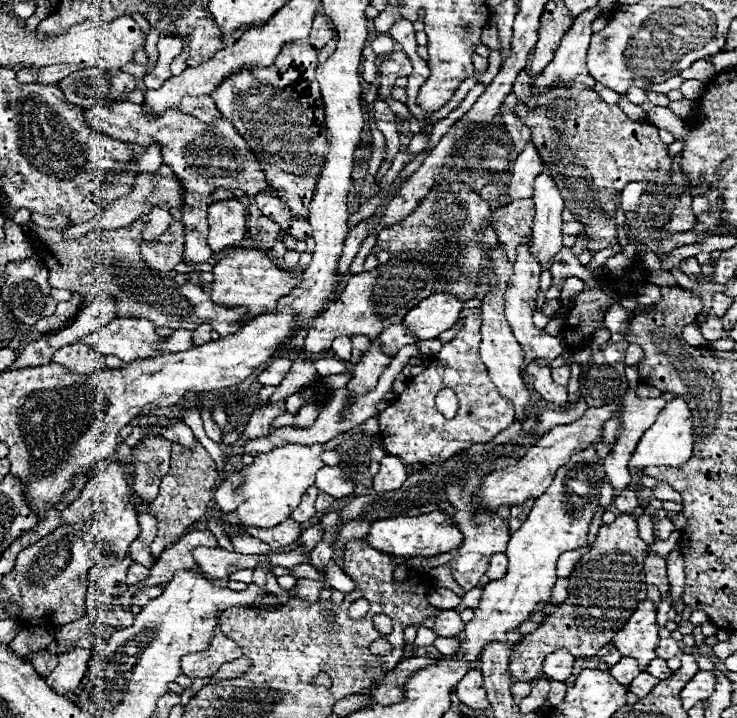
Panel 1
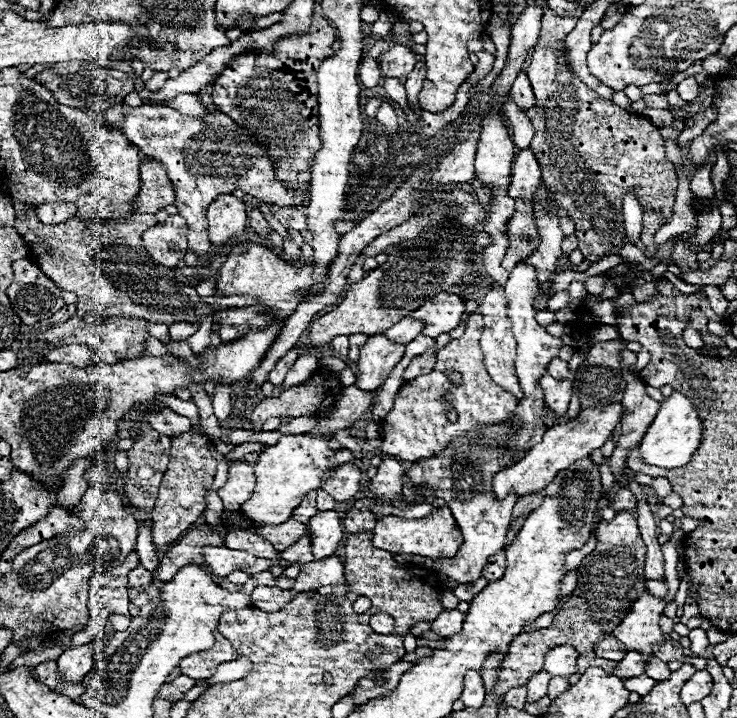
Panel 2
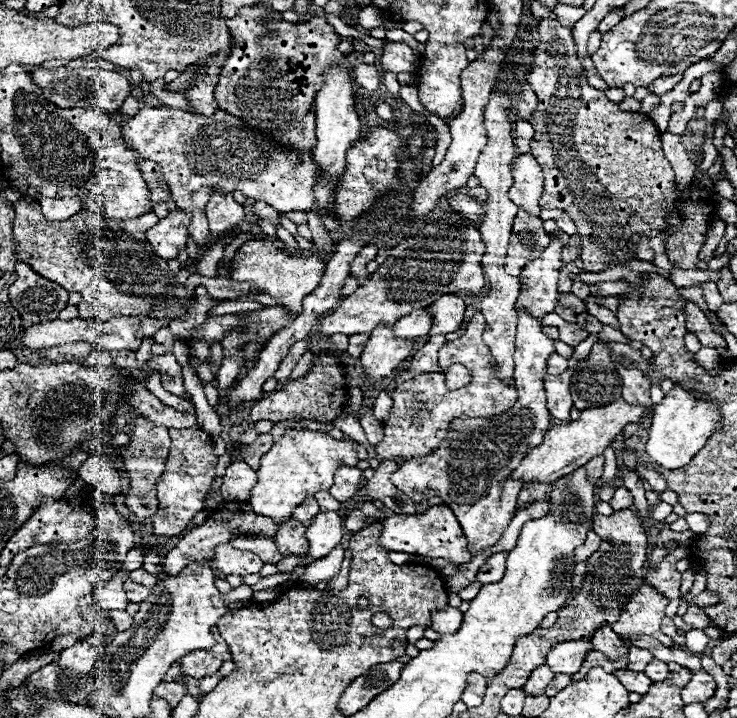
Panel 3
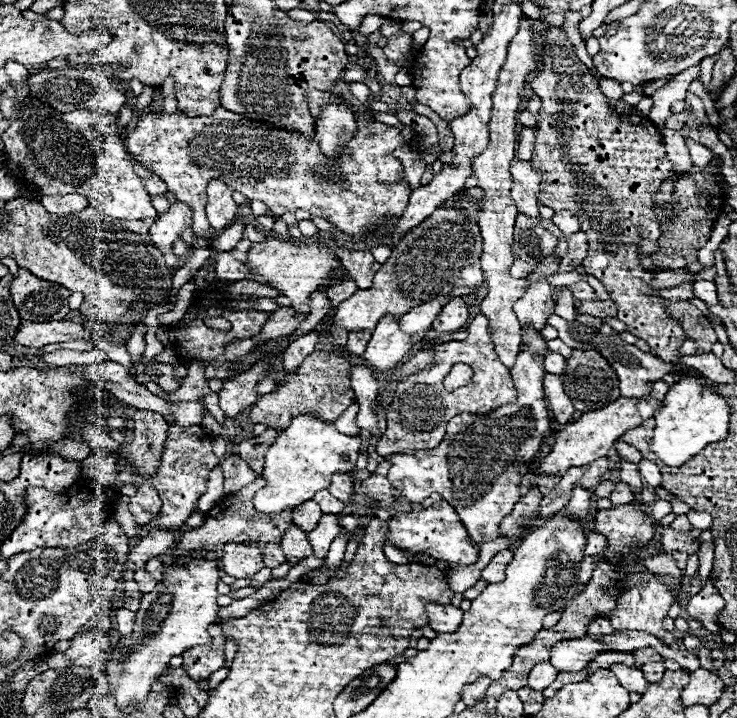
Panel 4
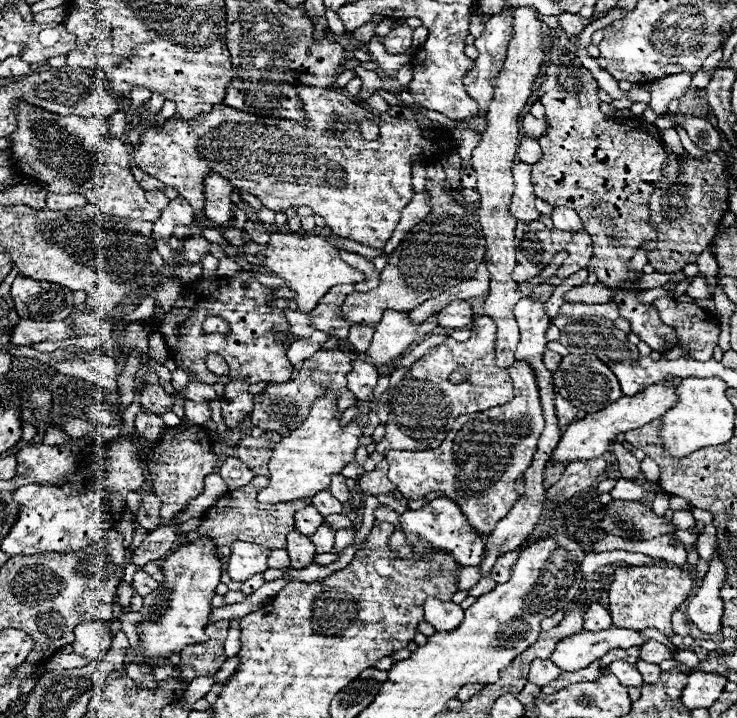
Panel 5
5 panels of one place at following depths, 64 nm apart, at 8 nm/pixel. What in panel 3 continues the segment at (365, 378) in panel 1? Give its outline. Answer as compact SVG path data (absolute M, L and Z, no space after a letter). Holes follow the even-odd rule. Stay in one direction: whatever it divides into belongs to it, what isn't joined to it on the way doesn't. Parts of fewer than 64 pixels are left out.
M382 324L382 328L376 328L360 356L366 378L370 382L380 382L390 376L400 366L400 362L410 356L412 346L414 340L402 340L394 336L392 326Z

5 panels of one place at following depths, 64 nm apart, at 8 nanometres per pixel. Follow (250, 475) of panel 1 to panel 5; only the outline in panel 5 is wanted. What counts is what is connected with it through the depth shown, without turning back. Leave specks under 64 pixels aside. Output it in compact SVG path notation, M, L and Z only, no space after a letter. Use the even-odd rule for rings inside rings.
M324 392L312 406L308 418L300 424L300 428L292 430L290 436L282 438L276 448L274 456L270 460L270 484L258 492L258 502L260 504L278 504L278 502L290 502L298 498L312 498L316 492L326 490L330 484L330 474L338 474L346 464L356 462L356 448L358 438L362 436L364 428L356 424L358 416L364 416L372 410L372 398L368 400L358 400L356 398L356 408L358 414L352 418L348 426L340 426L340 412L336 408L338 392Z

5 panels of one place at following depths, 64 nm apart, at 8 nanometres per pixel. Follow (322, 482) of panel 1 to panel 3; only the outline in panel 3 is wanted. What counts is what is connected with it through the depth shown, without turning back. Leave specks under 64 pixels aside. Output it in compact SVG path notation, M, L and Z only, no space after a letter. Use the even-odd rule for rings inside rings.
M350 466L338 468L338 472L334 474L334 484L330 486L328 492L330 492L336 500L340 500L340 502L350 500L350 498L356 494L356 490L358 490L360 474L362 474L362 472L360 472L358 468L350 468Z

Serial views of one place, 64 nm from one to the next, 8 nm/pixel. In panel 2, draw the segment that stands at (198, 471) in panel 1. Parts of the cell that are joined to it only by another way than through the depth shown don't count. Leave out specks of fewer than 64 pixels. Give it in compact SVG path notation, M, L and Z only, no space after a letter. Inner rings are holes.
M192 430L192 432L184 432L172 438L170 464L168 464L168 470L164 472L156 506L148 514L152 520L154 546L158 550L166 544L176 542L182 536L182 532L202 516L206 508L204 496L214 480L216 468L218 468L218 462L208 450L208 438L204 434L198 434Z

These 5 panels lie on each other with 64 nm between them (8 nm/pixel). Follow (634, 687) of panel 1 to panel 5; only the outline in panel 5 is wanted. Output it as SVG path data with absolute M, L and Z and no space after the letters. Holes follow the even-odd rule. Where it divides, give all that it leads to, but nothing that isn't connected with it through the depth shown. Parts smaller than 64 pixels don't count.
M616 660L616 662L608 664L604 668L604 672L610 672L610 674L618 676L620 684L626 686L626 688L630 688L630 686L642 688L642 676L640 676L640 672L634 668L634 664L630 664L626 660Z

